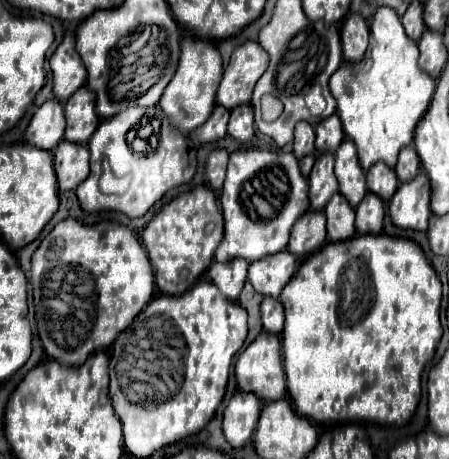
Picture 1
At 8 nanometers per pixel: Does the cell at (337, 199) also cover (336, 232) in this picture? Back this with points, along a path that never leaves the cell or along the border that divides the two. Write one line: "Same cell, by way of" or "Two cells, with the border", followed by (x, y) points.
Same cell, by way of (332, 230)

